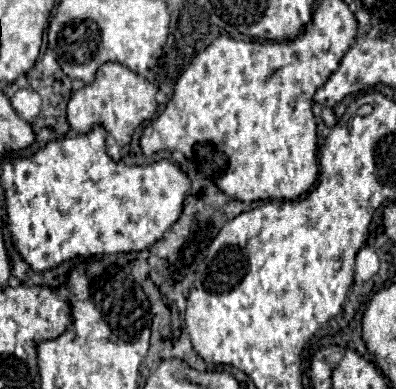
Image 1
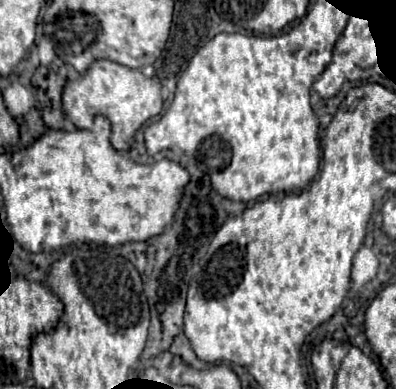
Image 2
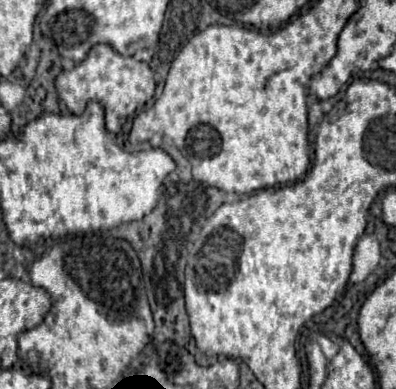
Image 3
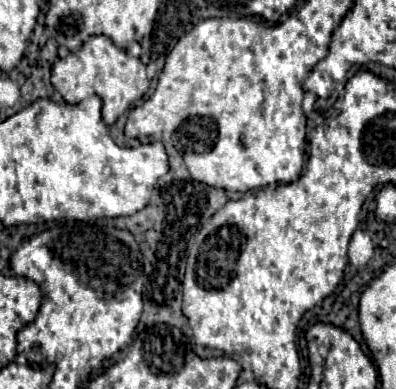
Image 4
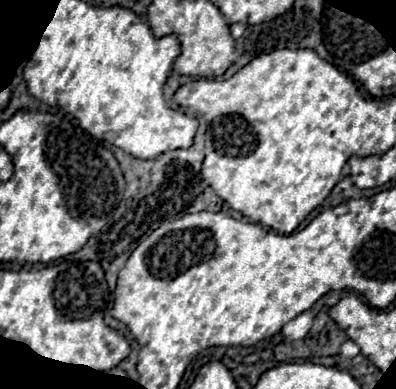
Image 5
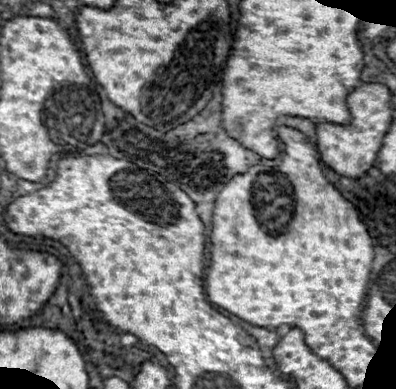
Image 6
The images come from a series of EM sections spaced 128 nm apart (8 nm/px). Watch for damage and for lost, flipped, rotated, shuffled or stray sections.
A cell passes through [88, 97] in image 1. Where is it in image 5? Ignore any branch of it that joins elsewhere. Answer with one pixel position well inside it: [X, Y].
[207, 47]

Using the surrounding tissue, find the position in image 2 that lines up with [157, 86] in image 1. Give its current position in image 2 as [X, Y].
[164, 90]

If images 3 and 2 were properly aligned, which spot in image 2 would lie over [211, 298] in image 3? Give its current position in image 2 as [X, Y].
[211, 303]

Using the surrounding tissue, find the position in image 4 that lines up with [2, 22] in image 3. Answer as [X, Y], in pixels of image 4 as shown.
[7, 22]

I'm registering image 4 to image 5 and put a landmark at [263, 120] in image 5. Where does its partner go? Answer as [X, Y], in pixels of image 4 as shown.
[206, 96]

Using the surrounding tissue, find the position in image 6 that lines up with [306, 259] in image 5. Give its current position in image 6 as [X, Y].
[181, 322]

